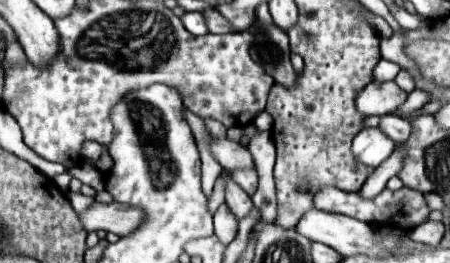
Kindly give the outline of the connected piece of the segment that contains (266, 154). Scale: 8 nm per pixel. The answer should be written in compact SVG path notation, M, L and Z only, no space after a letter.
M254 132L250 134L250 142L248 142L248 150L254 158L256 170L260 174L260 188L272 188L274 186L274 178L272 178L272 168L274 168L274 158L276 158L276 150L274 150L274 142L270 138L270 132Z

